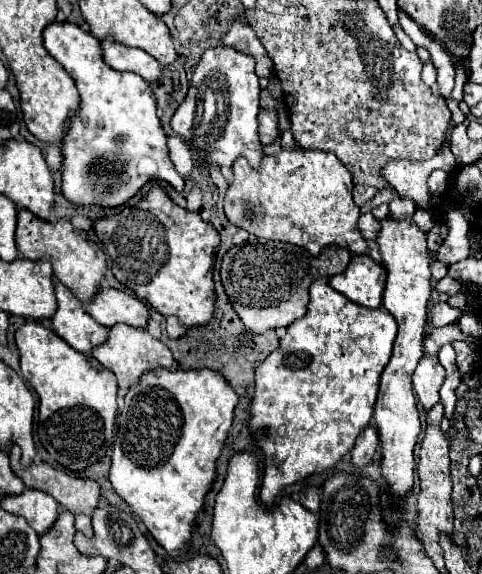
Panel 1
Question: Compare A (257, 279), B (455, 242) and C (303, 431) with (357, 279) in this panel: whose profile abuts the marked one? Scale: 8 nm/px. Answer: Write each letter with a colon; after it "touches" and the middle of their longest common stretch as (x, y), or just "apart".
A: touches (344, 269)
B: apart
C: touches (349, 298)

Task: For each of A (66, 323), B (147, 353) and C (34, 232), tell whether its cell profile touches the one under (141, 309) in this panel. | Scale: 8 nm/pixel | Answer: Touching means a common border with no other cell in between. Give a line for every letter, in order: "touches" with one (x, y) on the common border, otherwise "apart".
A: touches (93, 318)
B: touches (126, 324)
C: touches (92, 297)

